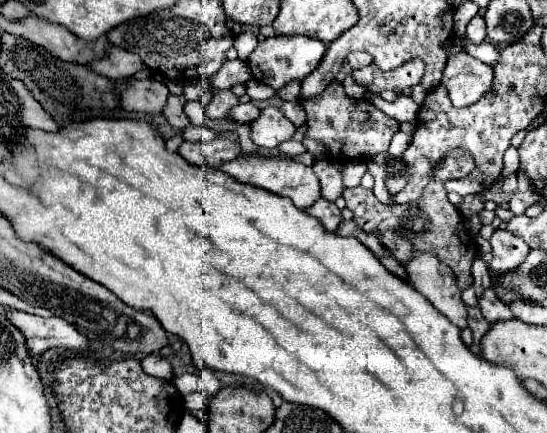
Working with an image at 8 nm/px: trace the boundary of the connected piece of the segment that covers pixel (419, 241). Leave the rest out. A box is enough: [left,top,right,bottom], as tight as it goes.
[343,151,477,291]

